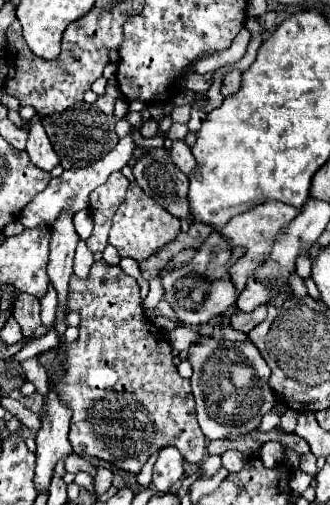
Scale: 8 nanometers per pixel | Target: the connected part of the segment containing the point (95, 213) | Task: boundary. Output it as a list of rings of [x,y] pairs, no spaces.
[[[115,171],[107,179],[105,185],[91,191],[91,195],[89,195],[89,211],[91,211],[95,229],[93,229],[93,235],[85,243],[93,253],[103,251],[107,247],[107,235],[109,235],[111,219],[113,219],[117,207],[125,199],[127,185],[129,185],[127,177],[121,171]]]

